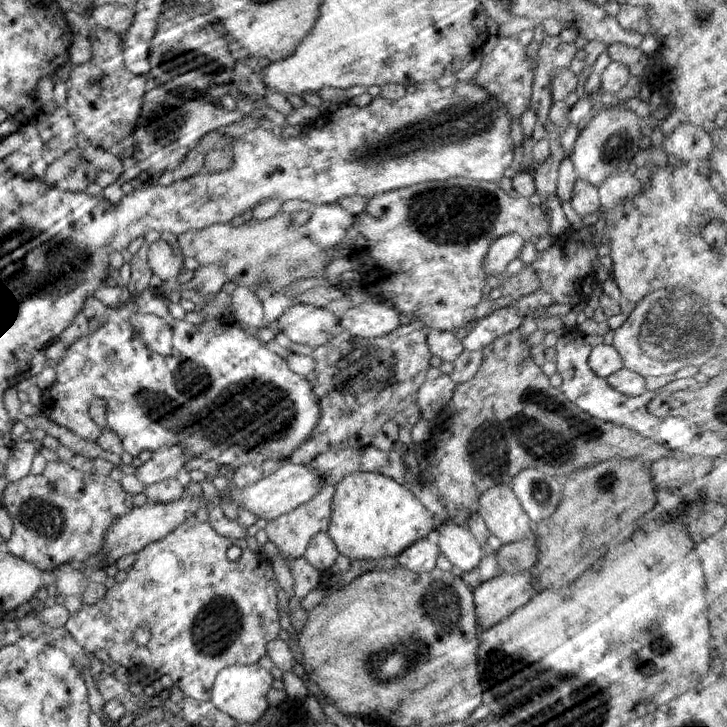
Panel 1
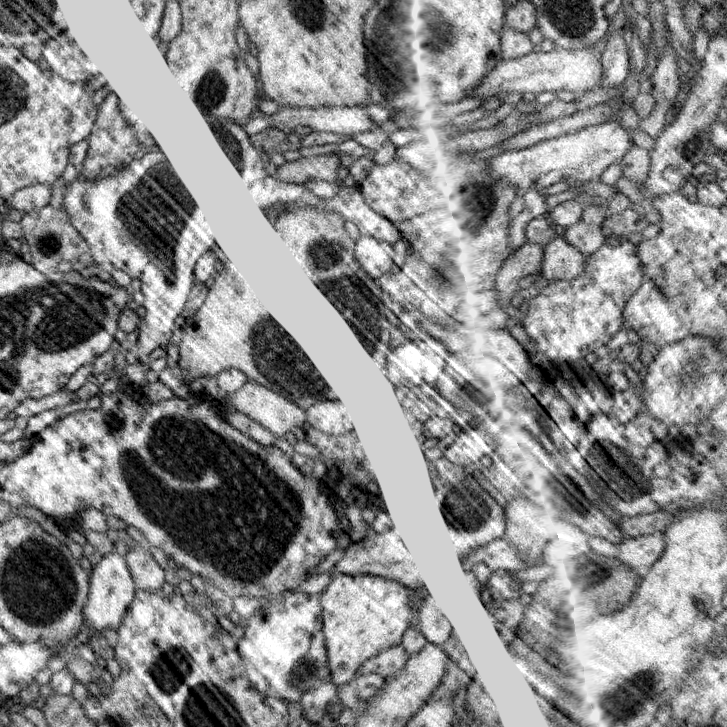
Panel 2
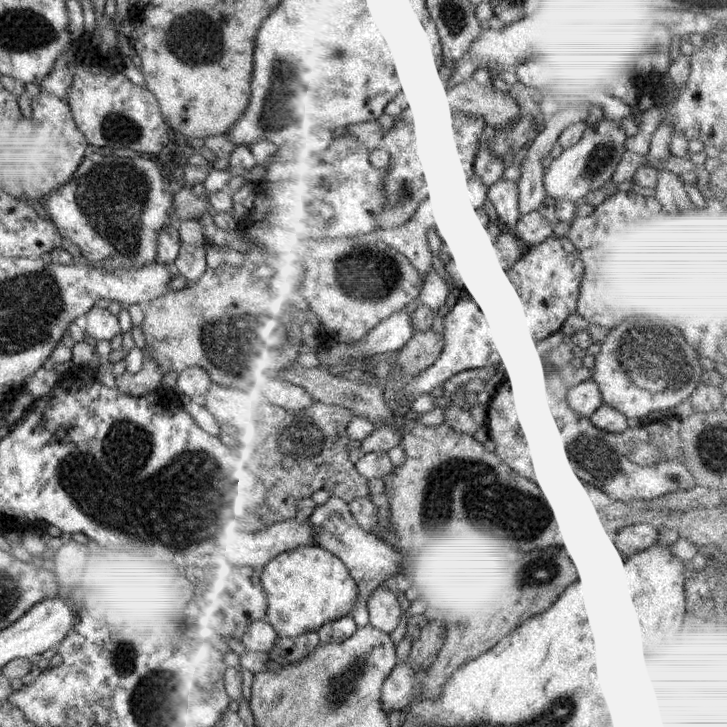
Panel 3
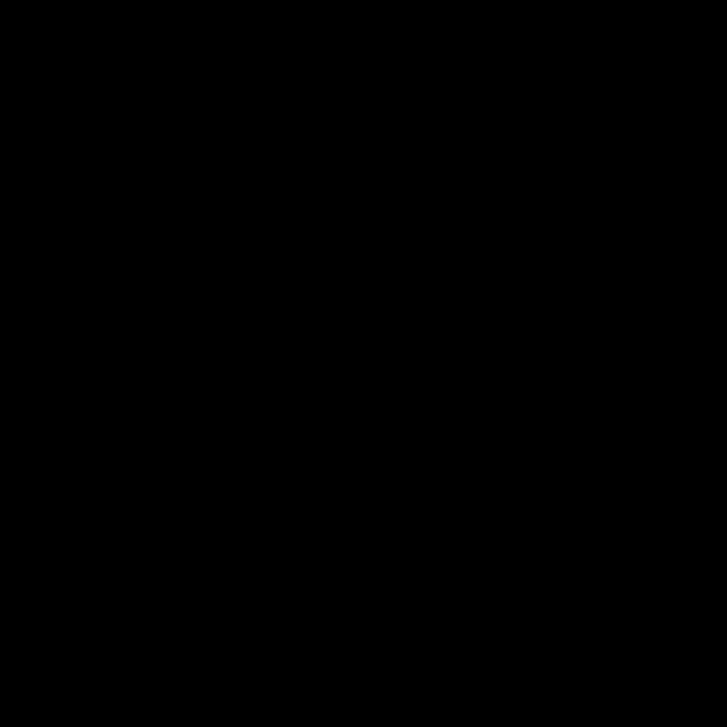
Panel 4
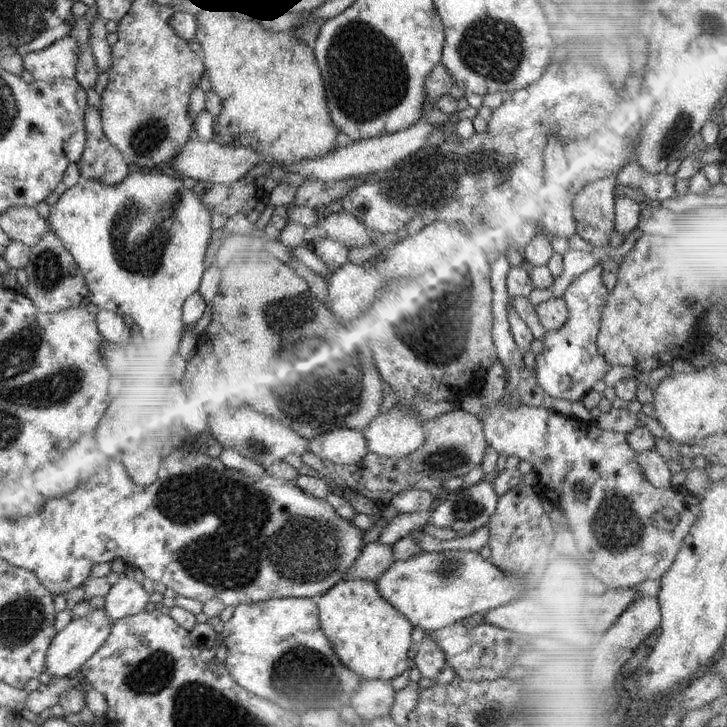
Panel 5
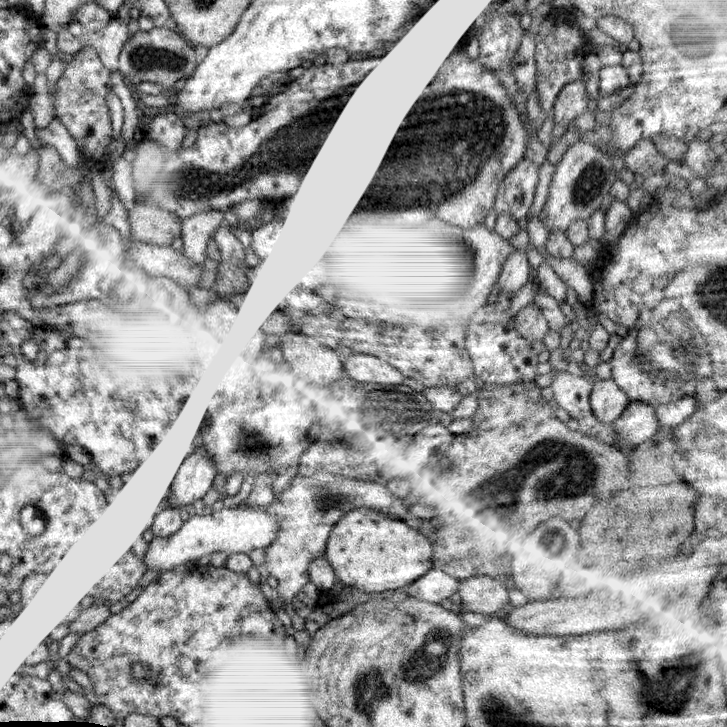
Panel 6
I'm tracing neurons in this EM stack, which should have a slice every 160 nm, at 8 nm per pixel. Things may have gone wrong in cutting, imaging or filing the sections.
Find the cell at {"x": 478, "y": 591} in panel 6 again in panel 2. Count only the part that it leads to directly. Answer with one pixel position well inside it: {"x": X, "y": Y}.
{"x": 436, "y": 615}

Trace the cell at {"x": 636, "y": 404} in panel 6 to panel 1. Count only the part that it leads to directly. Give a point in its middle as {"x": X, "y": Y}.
{"x": 625, "y": 381}

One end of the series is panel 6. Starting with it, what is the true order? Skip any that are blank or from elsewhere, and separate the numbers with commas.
6, 1, 3, 2, 5

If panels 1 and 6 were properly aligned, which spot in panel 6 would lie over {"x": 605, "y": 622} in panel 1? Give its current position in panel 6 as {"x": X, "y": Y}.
{"x": 617, "y": 672}

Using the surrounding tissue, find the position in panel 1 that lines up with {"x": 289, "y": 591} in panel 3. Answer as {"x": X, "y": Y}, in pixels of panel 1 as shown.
{"x": 357, "y": 522}

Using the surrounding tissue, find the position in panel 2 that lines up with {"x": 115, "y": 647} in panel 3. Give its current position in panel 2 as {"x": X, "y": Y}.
{"x": 169, "y": 664}

